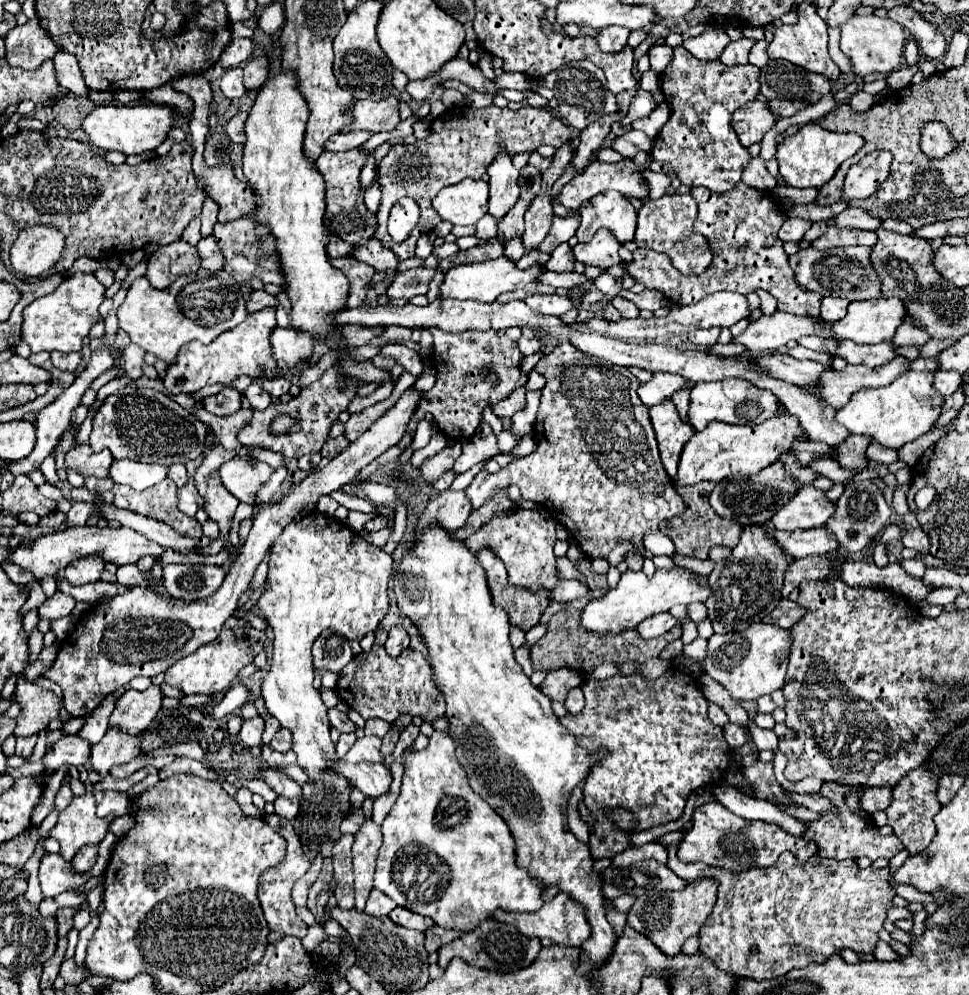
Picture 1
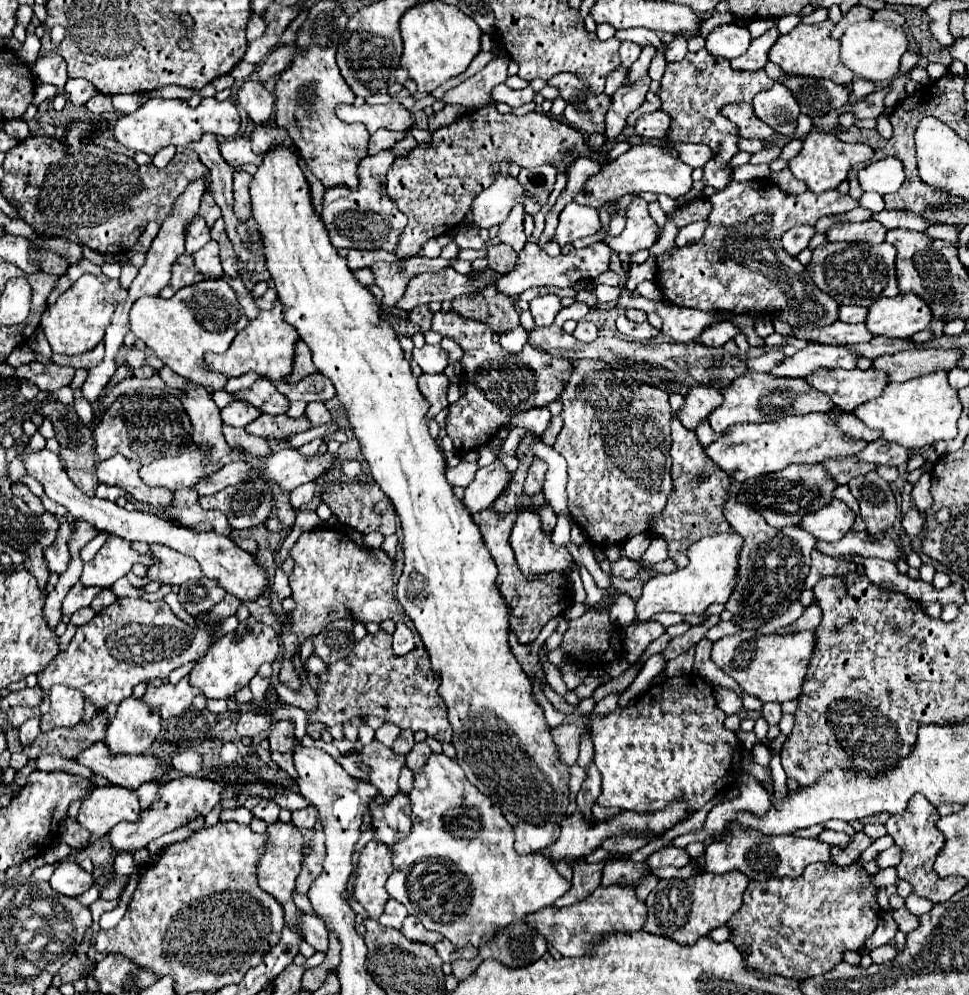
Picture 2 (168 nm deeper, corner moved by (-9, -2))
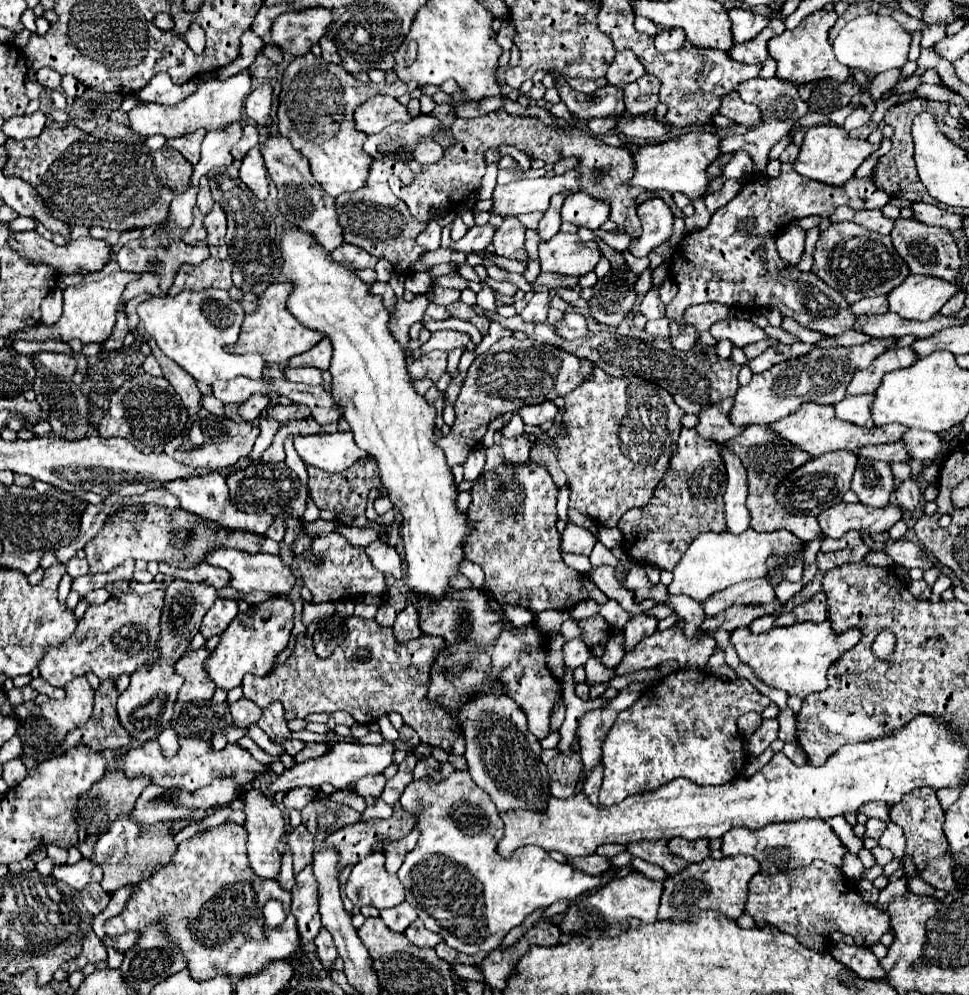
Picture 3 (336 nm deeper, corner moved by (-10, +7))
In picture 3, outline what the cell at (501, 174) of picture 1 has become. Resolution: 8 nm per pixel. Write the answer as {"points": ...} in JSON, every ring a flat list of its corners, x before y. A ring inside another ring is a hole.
{"points":[[505,218,505,222,497,228,493,236,495,244,495,254,505,256,505,258,515,258,515,260,525,260,525,226,521,224,519,218]]}

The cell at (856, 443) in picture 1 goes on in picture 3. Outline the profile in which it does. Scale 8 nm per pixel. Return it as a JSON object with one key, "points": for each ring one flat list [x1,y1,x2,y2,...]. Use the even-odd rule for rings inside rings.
{"points":[[847,396,841,402,835,404,835,414,839,420,863,426,863,428,873,428,869,404,873,396]]}

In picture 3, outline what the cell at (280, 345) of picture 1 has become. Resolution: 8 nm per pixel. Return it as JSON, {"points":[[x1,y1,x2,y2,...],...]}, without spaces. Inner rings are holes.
{"points":[[323,338,319,344,315,344,311,350,295,356,293,360,287,362,287,366,291,368,305,368,305,366,313,366,313,368,321,368,327,370,331,362,331,342,327,338]]}

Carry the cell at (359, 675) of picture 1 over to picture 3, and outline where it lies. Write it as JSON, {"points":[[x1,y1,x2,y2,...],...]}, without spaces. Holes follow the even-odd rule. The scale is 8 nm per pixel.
{"points":[[347,620,347,628,349,634,345,640,349,642,343,642,345,644,343,664,339,658,337,660,317,658,313,641,306,634,302,634,298,636,297,646,285,664,277,666,267,676,247,674,241,684,245,698,229,706,233,724,245,728,257,722,262,715,261,708,267,708,273,702,282,702,285,718,288,721,304,719,307,714,313,712,345,710,359,724,371,724,381,714,399,712,403,722,411,726,423,742,431,746,443,746,445,752,463,754,463,738,455,728,457,724,451,718,451,712,447,712,439,702,431,702,427,698,427,690,431,684,431,668,437,656,441,654,445,640,441,636,421,634,419,638,401,644,395,640,391,628,379,626,375,620,357,620,353,624],[353,626,355,630,367,630,367,636,365,634,363,638,355,636]]}

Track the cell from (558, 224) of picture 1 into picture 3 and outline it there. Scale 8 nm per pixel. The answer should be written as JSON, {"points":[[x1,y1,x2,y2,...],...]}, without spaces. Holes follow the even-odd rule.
{"points":[[585,192,569,194,561,208,561,218,575,226,585,226,589,230,599,230,609,218,609,204,595,200]]}

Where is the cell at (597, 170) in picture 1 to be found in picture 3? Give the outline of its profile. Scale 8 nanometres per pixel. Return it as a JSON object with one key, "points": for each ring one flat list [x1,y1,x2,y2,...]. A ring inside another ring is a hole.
{"points":[[689,132,661,144,645,144,633,152,635,172,629,180,631,186,641,186,647,190,669,190,671,194,683,192,691,200,705,196,707,184,711,182,705,168,719,156,719,138,711,132]]}

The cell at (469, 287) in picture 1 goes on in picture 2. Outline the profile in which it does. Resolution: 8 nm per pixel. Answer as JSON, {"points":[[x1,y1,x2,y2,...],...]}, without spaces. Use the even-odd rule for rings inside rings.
{"points":[[526,243,522,253,518,255,518,265,510,273,498,279,496,289,510,297,518,297,522,291,530,287,542,287,542,285,572,287,576,281,594,281,598,275,608,271,608,263,610,263,610,249,606,243,594,243,584,249,572,249,570,253,566,255,560,253,558,257,548,257,538,243]]}

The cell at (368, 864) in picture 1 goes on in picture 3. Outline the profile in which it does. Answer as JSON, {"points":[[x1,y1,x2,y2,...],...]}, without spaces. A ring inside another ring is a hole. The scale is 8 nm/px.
{"points":[[379,844,367,858,353,866,345,894,355,906,375,906,379,910,391,908,405,900,403,884,395,874,385,870,385,856]]}

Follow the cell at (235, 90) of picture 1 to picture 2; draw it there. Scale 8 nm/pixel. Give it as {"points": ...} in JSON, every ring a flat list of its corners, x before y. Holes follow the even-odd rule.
{"points":[[246,81,238,91,238,101,242,109,248,113,248,117,254,121,254,125,268,123,274,107,274,97,264,89,264,85]]}

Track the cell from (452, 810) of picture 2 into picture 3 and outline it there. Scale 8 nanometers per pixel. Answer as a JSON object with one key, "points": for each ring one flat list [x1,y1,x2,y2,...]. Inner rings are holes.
{"points":[[455,770,441,782,435,782,429,776,413,780,401,796,401,806,417,818,417,828,421,832,417,846,405,856,405,862,397,872,405,888,405,900,415,908,425,928,441,934,441,938,457,952,475,954,481,950,495,950,507,932,519,926,535,908,549,906,563,898,575,900,579,894,585,894,601,884,601,876,589,876,571,864,559,864,547,850,543,852,543,848,537,846,519,848,511,858,503,858,497,852,497,844,503,838,505,828,499,810,495,808,491,796,483,792,471,776,467,776,467,770]]}

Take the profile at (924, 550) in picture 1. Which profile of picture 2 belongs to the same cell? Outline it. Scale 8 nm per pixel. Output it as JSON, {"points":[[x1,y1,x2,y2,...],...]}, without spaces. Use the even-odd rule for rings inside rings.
{"points":[[912,507,906,515,902,515,902,527,908,537,916,537,924,529,924,513,920,513,916,507]]}

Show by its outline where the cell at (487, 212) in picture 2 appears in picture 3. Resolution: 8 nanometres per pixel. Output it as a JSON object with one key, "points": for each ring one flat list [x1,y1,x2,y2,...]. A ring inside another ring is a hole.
{"points":[[567,170,561,176,537,178,537,180,519,180,507,186,495,186,493,190,493,214,499,216,517,216,525,212,545,212,549,200,557,192,577,192,579,174]]}

